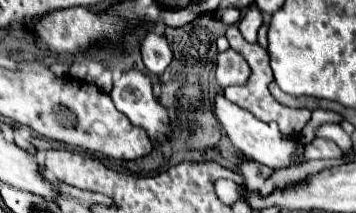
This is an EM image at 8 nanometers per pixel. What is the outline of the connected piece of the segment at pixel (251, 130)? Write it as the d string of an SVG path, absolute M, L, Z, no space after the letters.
M217 95L215 101L213 101L213 111L215 111L215 117L219 119L221 127L225 129L227 137L231 139L231 143L249 159L253 161L259 161L261 165L267 165L271 169L283 169L283 167L289 167L293 163L293 157L295 157L295 149L297 149L297 143L285 135L281 135L277 123L263 123L259 121L257 117L253 117L247 109L227 101L223 95Z

